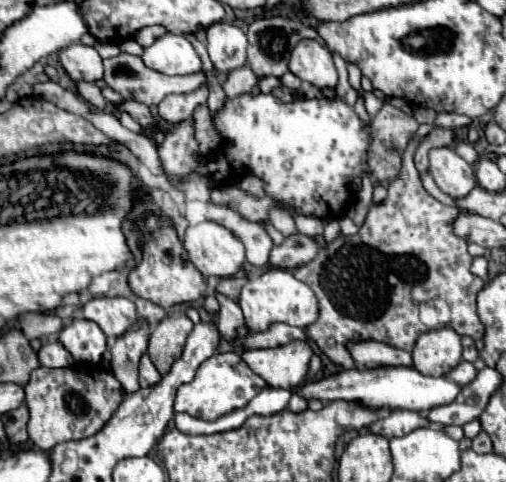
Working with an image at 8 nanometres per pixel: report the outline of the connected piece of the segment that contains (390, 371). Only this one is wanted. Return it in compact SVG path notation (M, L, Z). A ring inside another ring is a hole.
M461 361L453 371L441 375L441 377L429 377L421 375L417 369L409 367L379 367L379 369L349 369L341 371L337 375L325 377L321 381L311 381L305 383L293 393L303 397L305 401L309 399L321 399L321 401L361 401L363 405L369 405L371 409L407 409L407 411L429 411L439 405L451 403L463 385L471 383L477 375L477 369L469 361Z

